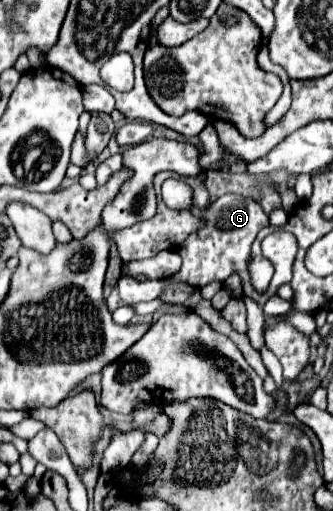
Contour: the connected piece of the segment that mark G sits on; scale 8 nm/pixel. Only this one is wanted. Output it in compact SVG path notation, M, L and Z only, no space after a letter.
M224 195L220 199L216 199L212 203L212 207L204 213L206 217L206 229L198 231L196 235L190 235L182 247L180 247L180 255L184 257L182 269L176 273L176 281L184 281L188 285L192 285L194 289L204 287L210 281L224 281L230 273L238 271L242 277L242 285L244 285L244 295L252 297L254 301L258 301L260 305L266 303L268 297L276 295L278 285L282 283L290 283L292 279L292 263L294 261L286 261L284 267L274 269L276 275L280 277L272 277L268 289L264 293L256 291L250 283L250 273L248 273L248 263L250 263L250 245L254 241L254 235L258 235L258 231L262 227L268 225L268 215L262 211L262 207L252 199L252 197L238 197L238 195Z

